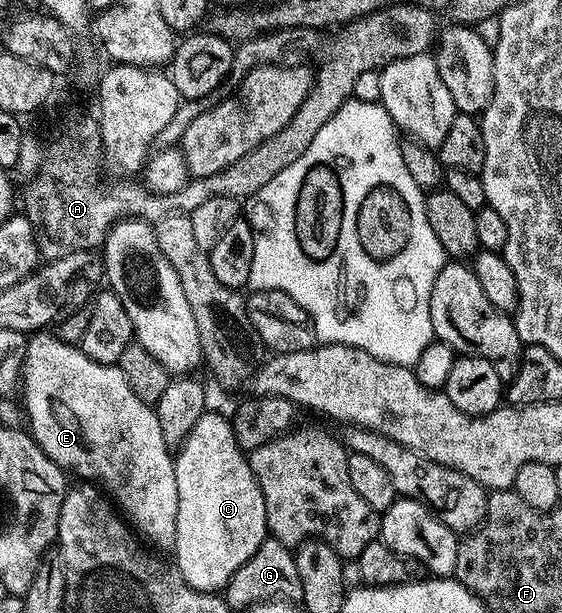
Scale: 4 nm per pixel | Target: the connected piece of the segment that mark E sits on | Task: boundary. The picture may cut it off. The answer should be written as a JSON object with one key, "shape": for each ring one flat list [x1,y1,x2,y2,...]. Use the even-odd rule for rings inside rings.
{"shape":[[43,330,26,341,23,383,26,410,30,414,28,431,42,447,42,453,67,473,75,472,78,475,75,477,105,489,143,541,151,540,155,549,173,549,178,513,174,456,164,442,164,434,160,434,160,422,153,407,140,402,140,398,132,394,132,386,128,386,122,371,115,365,101,364,88,358,81,347,66,344,57,335]]}

